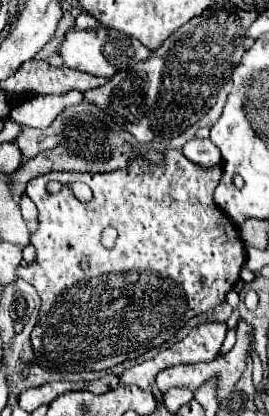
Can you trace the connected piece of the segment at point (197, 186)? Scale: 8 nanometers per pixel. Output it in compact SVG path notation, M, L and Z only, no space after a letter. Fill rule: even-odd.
M167 148L163 152L163 166L161 164L153 164L149 160L143 158L131 158L127 168L123 170L115 170L109 174L77 174L77 172L47 172L41 174L33 180L29 180L25 194L37 204L39 210L39 226L35 230L35 234L31 236L31 244L35 246L35 260L29 265L20 265L17 270L19 278L25 278L27 282L31 282L37 290L37 294L41 296L41 310L37 316L37 324L31 332L31 344L33 344L33 352L39 360L41 366L49 368L49 370L57 370L57 372L85 372L85 370L107 370L115 364L121 364L125 360L137 358L139 354L161 346L167 340L167 334L171 332L171 336L183 328L183 324L201 314L207 312L215 306L219 306L225 300L225 294L233 288L233 284L239 280L239 272L241 266L245 262L245 246L239 238L239 228L225 216L225 212L221 212L221 208L217 208L217 204L213 202L213 190L217 188L219 180L223 176L223 168L221 164L217 164L217 168L197 168L197 164L193 164L187 156L183 156L181 150L175 148ZM49 180L57 180L63 184L63 188L57 194L47 194L45 192L45 184ZM71 182L83 182L91 188L93 198L89 202L79 202L73 192L67 188L67 184ZM113 226L115 230L119 230L117 242L113 244L113 248L105 248L101 244L101 234L105 228ZM87 260L87 268L81 268L81 262Z

